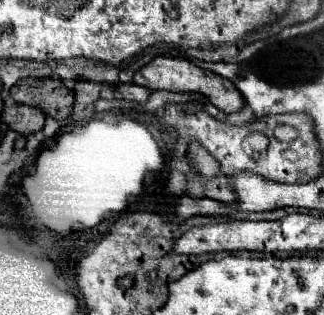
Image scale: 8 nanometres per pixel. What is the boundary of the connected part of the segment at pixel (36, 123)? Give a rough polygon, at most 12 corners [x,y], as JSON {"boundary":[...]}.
{"boundary":[[14,103],[2,119],[20,135],[44,127],[40,109]]}

